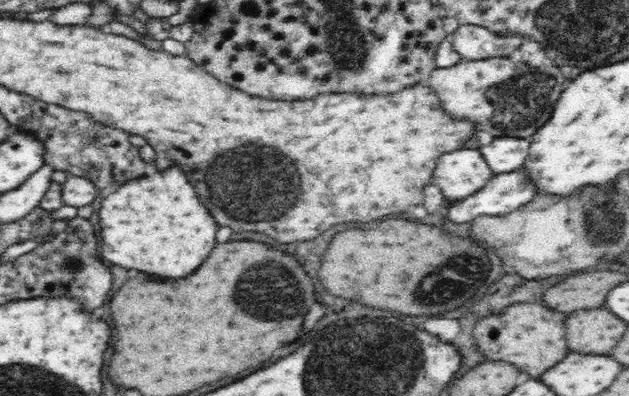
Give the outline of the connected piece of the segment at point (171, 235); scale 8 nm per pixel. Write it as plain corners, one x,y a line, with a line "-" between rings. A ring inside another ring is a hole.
180,170
144,176
110,192
98,210
100,256
126,270
164,278
192,274
214,246
216,224
-
150,230
150,240
148,240

